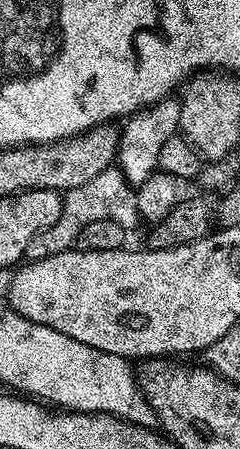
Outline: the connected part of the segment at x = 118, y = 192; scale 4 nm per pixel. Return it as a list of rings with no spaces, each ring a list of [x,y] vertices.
[[[107,168],[99,175],[94,175],[87,183],[73,187],[62,194],[63,206],[61,219],[53,223],[53,227],[43,230],[29,243],[27,261],[45,259],[49,255],[57,255],[61,251],[72,248],[79,240],[79,232],[89,223],[97,223],[97,219],[113,219],[121,228],[134,230],[135,224],[140,224],[141,218],[135,202],[135,189],[123,177],[118,168]]]

